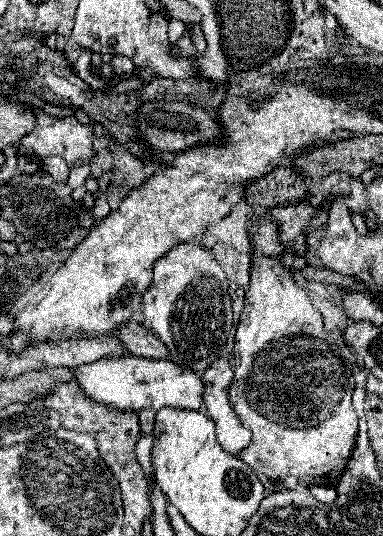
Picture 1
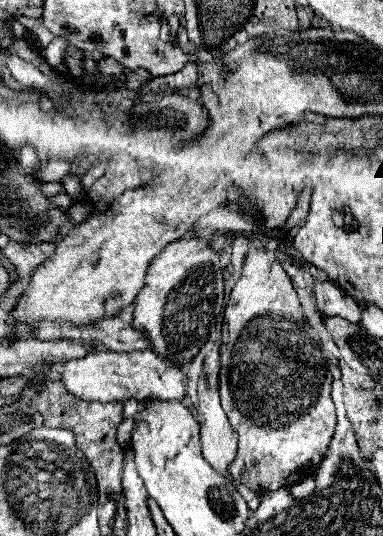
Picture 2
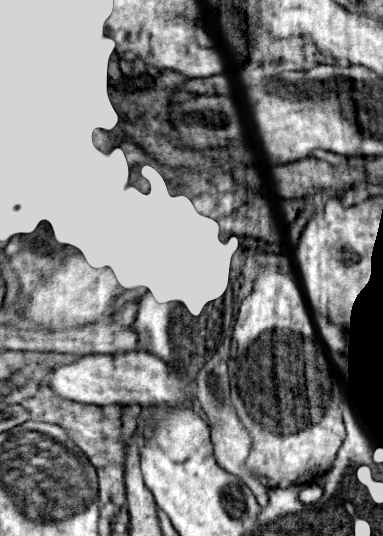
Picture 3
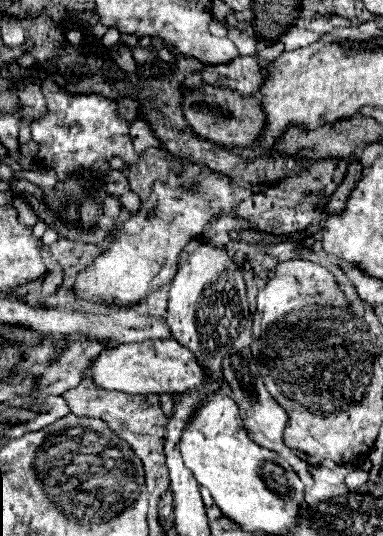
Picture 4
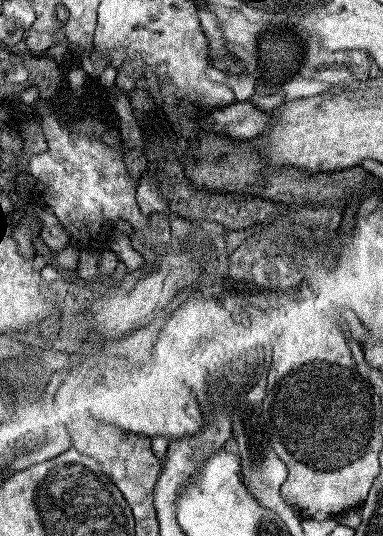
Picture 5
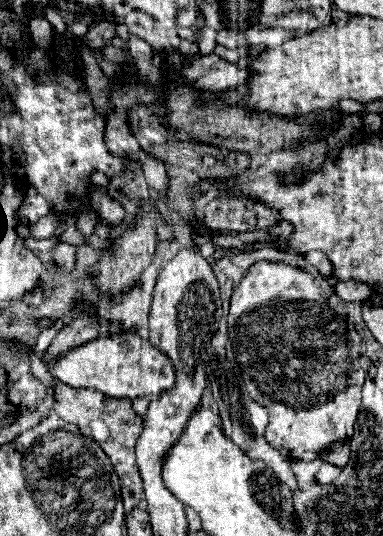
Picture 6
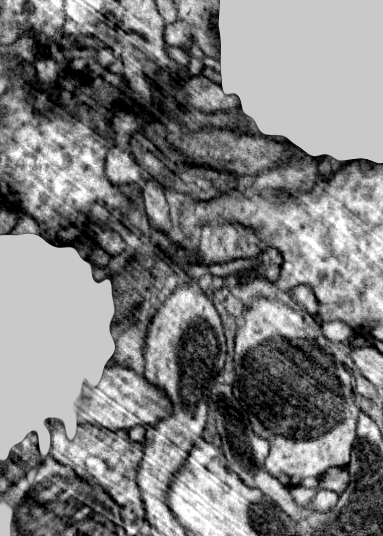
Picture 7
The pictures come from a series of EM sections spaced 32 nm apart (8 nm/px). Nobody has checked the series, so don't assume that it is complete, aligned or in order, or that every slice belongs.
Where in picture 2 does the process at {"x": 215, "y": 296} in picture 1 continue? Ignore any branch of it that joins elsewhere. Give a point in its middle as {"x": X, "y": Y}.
{"x": 180, "y": 303}

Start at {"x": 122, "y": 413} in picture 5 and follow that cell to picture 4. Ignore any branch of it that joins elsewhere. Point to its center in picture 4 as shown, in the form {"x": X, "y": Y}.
{"x": 153, "y": 367}

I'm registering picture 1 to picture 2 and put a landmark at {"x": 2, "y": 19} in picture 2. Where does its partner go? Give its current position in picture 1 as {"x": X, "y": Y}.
{"x": 39, "y": 39}

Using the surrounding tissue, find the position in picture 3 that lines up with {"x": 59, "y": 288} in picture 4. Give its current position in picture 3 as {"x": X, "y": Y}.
{"x": 19, "y": 305}

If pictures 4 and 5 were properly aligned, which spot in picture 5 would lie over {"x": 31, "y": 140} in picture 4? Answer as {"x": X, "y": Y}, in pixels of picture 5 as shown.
{"x": 30, "y": 174}

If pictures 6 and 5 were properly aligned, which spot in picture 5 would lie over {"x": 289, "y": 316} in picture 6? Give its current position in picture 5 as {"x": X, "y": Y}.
{"x": 324, "y": 380}

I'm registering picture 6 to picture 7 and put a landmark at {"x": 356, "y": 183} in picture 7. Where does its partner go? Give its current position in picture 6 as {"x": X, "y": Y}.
{"x": 364, "y": 154}

